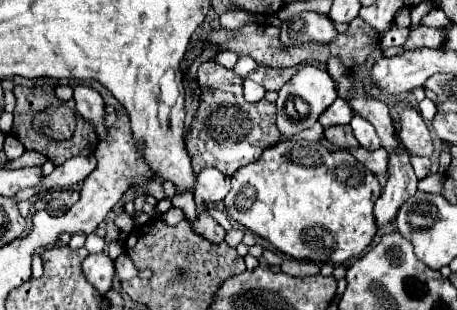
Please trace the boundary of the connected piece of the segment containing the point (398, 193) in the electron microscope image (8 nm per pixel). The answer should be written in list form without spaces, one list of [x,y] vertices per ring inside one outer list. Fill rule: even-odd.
[[[401,143],[401,155],[387,155],[387,173],[389,181],[383,189],[383,195],[375,203],[377,225],[393,221],[399,207],[417,191],[417,177],[413,175],[409,153],[405,151],[403,143]]]

